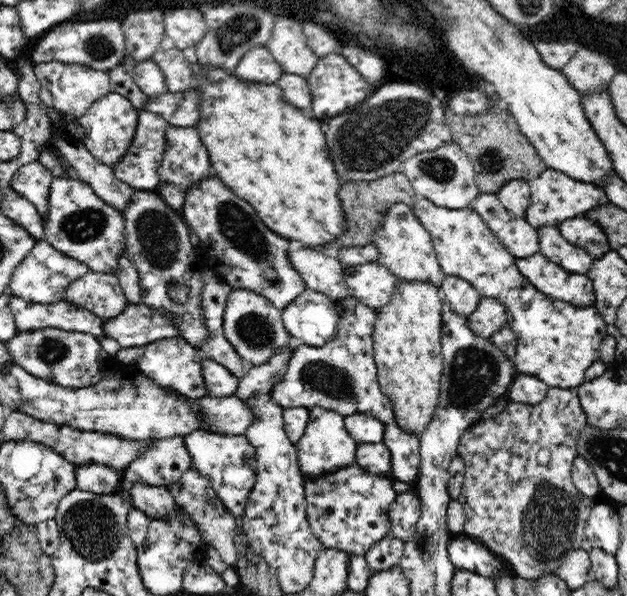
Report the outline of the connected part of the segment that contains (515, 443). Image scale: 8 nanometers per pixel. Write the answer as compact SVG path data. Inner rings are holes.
M552 387L547 392L545 399L538 404L520 404L512 402L508 404L498 415L490 417L490 419L481 420L481 423L472 425L466 430L460 438L458 446L458 455L462 458L466 466L463 486L459 498L457 499L463 507L464 511L464 525L462 536L468 537L471 540L478 541L480 544L486 546L494 555L499 556L509 566L514 576L523 577L524 579L537 580L548 573L555 572L559 563L563 561L564 557L569 551L584 547L587 545L585 535L585 521L590 515L591 509L596 505L596 500L592 501L583 493L580 493L574 485L571 478L571 471L576 461L577 439L580 431L584 429L587 423L588 415L584 413L584 408L580 405L580 400L577 399L576 389L568 390L567 388ZM538 453L550 453L550 461L548 463L540 463L538 461Z

